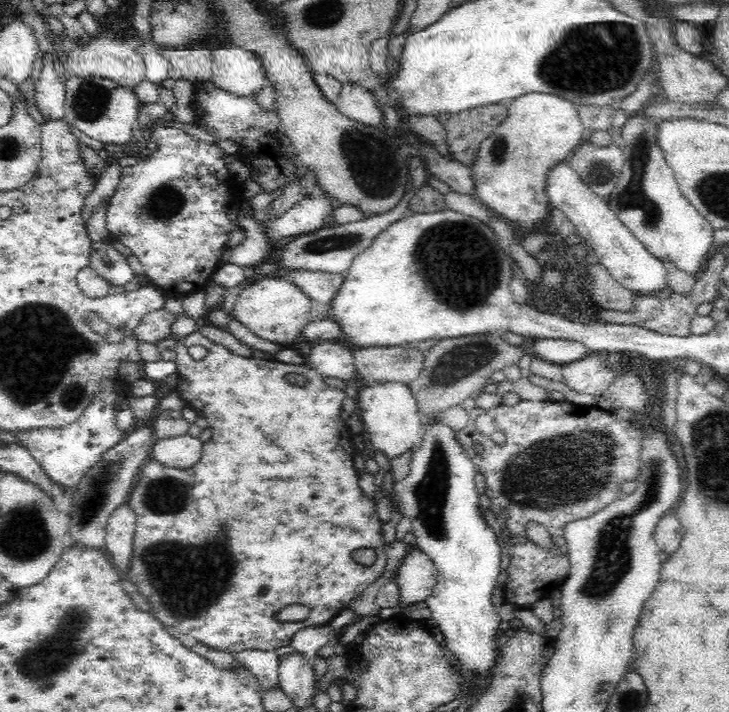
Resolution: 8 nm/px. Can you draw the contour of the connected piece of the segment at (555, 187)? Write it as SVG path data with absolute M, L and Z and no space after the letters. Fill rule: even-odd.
M566 160L550 168L545 189L550 206L564 212L585 240L585 244L592 248L599 263L604 264L616 282L631 290L632 294L642 293L642 296L651 296L668 283L667 272L661 261L650 254L646 247L630 233L630 230L618 220L603 197L594 194L584 182L581 182L578 174Z

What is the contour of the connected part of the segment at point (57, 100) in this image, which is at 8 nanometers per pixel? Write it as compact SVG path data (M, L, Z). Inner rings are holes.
M46 54L44 67L35 82L35 104L44 120L58 120L65 115L65 80L56 75L54 60L52 55Z

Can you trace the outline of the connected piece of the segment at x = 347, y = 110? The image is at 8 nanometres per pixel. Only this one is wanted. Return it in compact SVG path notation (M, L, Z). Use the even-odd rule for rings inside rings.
M344 83L337 110L350 120L372 127L385 127L383 110L372 93L354 83Z

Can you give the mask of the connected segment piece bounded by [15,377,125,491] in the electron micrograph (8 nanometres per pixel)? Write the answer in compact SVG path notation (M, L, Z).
M104 379L103 389L98 391L89 406L74 422L64 428L39 428L16 433L21 444L38 462L39 467L56 483L74 490L82 476L92 468L100 456L118 444L125 436L114 419L114 406L122 394L124 384L116 379Z

